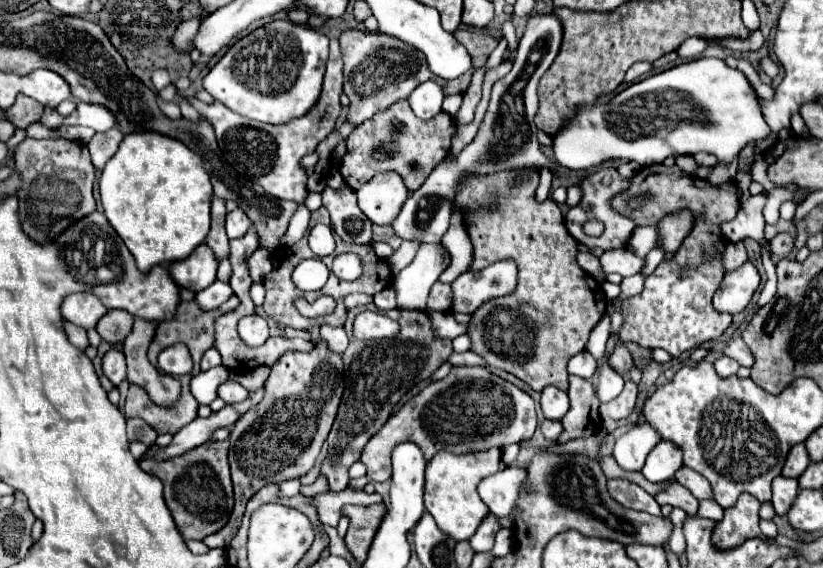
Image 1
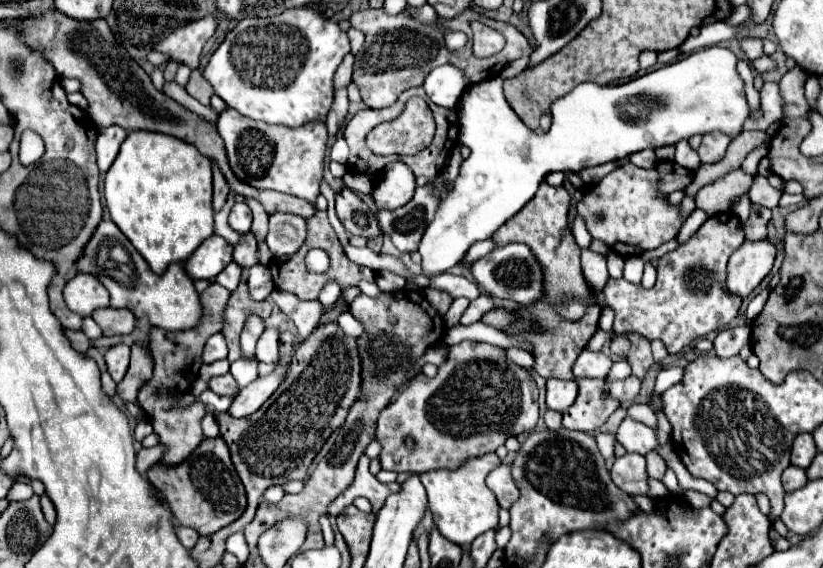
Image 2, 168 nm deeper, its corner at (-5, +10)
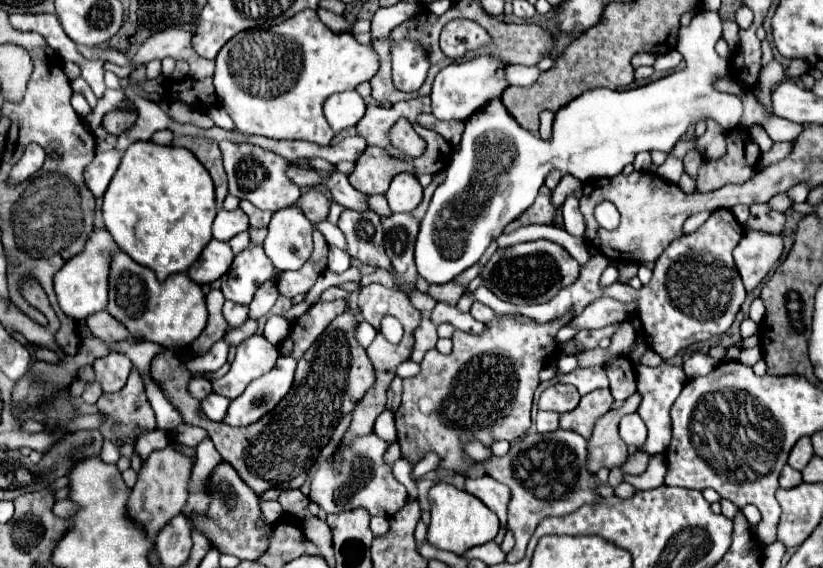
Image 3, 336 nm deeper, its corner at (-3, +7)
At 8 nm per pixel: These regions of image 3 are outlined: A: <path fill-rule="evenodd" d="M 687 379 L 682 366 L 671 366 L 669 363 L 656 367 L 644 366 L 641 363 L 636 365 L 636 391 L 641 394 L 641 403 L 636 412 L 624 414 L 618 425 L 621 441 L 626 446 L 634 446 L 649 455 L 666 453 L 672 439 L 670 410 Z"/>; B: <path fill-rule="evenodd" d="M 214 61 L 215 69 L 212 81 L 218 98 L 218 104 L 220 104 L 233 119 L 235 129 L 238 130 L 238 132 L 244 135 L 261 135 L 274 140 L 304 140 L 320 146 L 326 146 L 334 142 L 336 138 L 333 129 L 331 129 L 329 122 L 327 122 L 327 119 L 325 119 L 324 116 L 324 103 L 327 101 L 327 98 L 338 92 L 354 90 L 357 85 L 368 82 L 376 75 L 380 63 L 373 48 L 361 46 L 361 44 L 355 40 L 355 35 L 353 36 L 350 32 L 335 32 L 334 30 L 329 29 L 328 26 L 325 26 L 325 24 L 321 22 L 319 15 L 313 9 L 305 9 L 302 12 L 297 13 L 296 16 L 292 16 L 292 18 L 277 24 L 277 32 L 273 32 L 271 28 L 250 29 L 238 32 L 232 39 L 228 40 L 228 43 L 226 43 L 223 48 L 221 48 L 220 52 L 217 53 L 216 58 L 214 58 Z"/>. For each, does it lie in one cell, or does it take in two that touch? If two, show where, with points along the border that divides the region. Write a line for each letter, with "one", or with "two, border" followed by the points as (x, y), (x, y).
A: two, border (636, 411), (647, 431), (642, 449)
B: one

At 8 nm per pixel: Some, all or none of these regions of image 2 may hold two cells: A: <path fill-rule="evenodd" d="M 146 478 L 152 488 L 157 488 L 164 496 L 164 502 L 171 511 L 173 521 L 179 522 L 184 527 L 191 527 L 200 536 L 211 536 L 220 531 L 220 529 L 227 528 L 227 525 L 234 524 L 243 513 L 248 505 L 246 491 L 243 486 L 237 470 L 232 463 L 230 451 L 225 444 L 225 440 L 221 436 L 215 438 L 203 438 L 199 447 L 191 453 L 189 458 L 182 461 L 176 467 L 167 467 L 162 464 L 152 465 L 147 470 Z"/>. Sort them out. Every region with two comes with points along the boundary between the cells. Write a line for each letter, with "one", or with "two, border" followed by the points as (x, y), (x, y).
A: one

